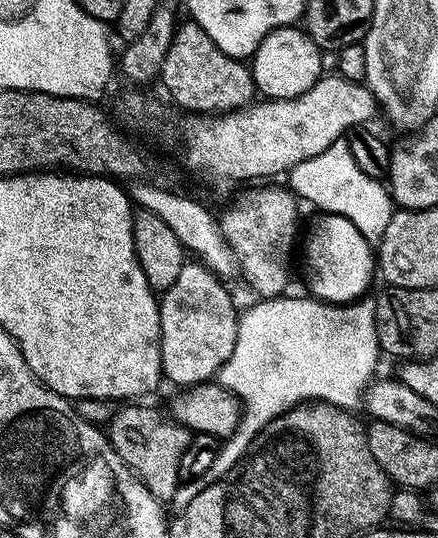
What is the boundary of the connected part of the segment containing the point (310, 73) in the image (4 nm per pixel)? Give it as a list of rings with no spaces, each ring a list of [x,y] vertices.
[[[291,26],[289,28],[277,28],[276,30],[272,30],[262,39],[260,46],[254,51],[252,57],[254,87],[263,97],[272,100],[296,98],[300,94],[312,90],[314,83],[322,79],[324,75],[322,56],[324,57],[323,49],[318,48],[316,42],[312,42],[312,38],[301,27]]]

